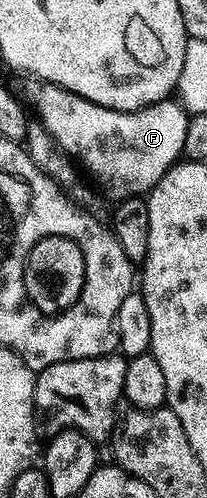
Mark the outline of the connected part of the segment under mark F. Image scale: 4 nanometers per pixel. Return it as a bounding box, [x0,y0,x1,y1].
[21,78,189,202]

